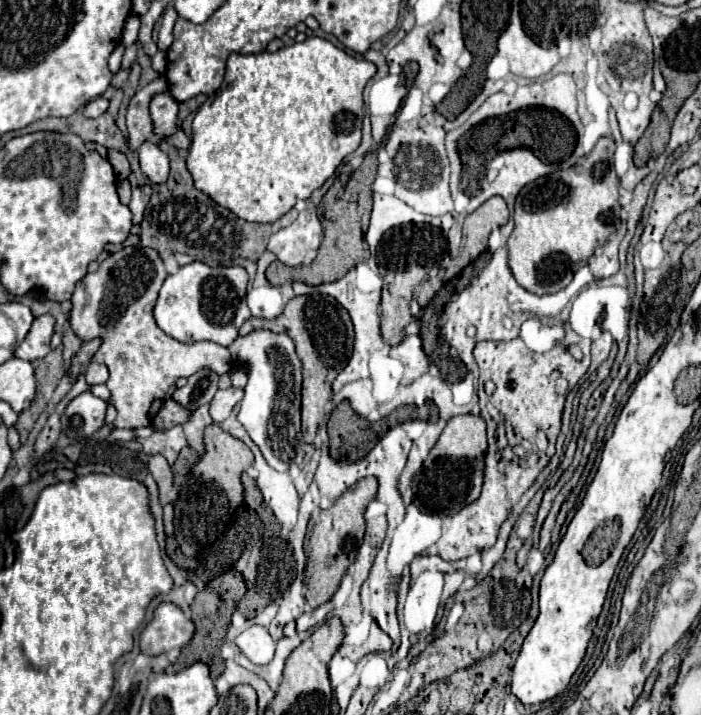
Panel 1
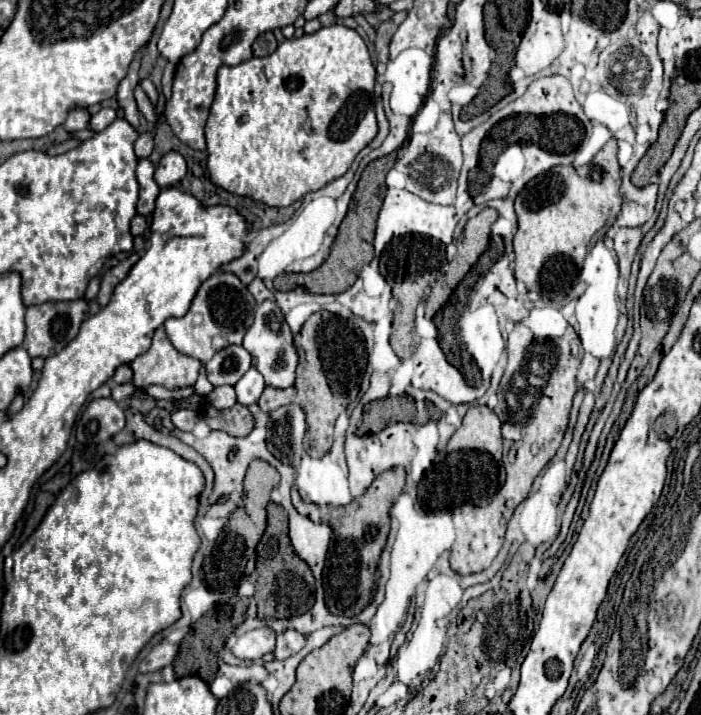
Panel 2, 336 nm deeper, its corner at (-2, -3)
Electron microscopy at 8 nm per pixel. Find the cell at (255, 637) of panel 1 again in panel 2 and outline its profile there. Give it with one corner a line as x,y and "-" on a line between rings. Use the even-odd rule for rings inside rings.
259,627
259,629
247,631
233,645
235,657
249,659
249,661
261,661
261,657
265,653
271,653
273,649
275,649
275,631
269,627

